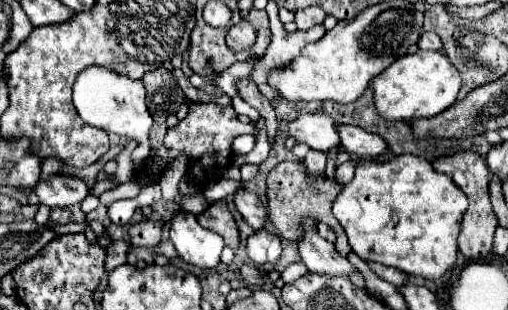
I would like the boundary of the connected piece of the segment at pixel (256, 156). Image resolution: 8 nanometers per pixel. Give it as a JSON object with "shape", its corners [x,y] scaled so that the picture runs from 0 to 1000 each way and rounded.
{"shape":[[[514,410],[510,423],[506,423],[506,461],[502,461],[502,474],[498,474],[498,487],[490,494],[490,500],[474,500],[474,526],[478,519],[490,519],[490,526],[514,526],[514,519],[522,519],[522,506],[526,506],[526,494],[530,494],[530,481],[533,481],[533,468],[530,468],[530,448],[526,448],[526,423],[522,423],[522,410]]]}

